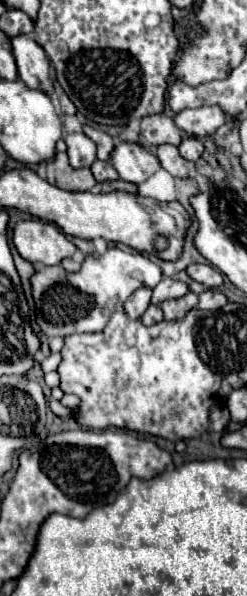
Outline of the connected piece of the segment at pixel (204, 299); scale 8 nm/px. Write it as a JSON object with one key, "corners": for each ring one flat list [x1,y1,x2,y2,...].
{"corners":[[211,288,211,290,205,290,203,294,199,294,197,308,201,308,201,310,217,310,217,308,221,308,225,304,227,304,227,296,221,290]]}

